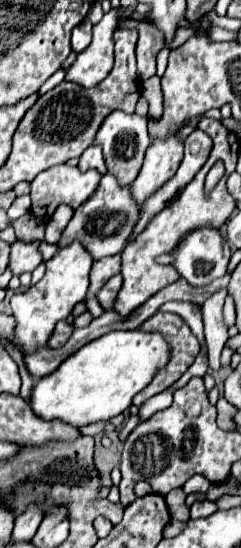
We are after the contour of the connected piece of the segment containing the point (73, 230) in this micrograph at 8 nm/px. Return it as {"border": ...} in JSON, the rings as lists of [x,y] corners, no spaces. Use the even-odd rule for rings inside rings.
{"border":[[[106,173],[100,179],[100,185],[94,191],[94,195],[84,205],[80,205],[80,209],[74,211],[68,227],[62,233],[60,247],[78,239],[94,259],[102,259],[106,255],[118,255],[118,253],[122,253],[126,241],[130,239],[130,235],[138,223],[140,209],[142,207],[134,201],[134,197],[130,193],[130,185],[118,185],[118,179],[110,173]]]}

